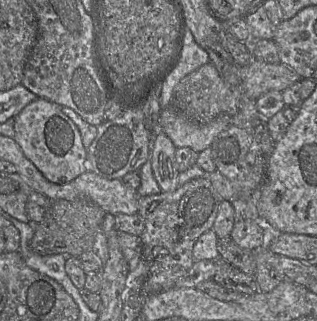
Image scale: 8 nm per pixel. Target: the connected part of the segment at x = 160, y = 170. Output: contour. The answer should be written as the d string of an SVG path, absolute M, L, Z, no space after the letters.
M153 131L151 132L151 166L154 178L162 192L172 192L179 187L179 171L175 158L176 149L164 132L159 133L155 141Z

